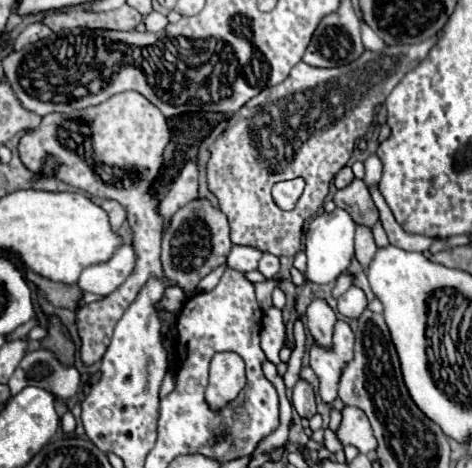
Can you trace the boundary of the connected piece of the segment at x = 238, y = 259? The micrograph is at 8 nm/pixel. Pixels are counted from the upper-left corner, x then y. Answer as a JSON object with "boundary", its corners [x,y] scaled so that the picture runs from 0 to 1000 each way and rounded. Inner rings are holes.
{"boundary":[[[494,524],[489,541],[481,549],[481,571],[498,575],[498,579],[536,579],[544,575],[544,558],[553,553],[553,536],[536,532],[536,528],[511,528],[511,524]]]}

